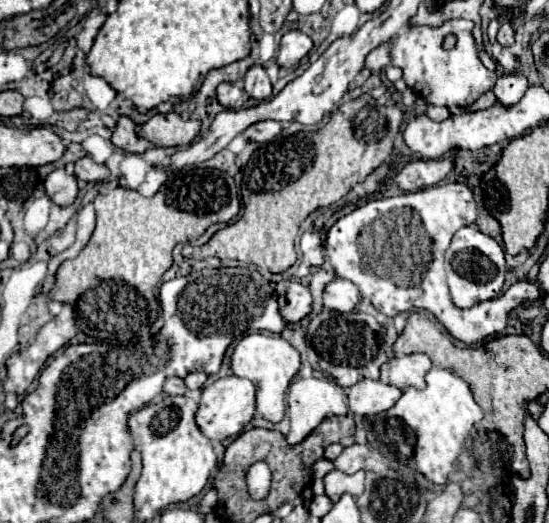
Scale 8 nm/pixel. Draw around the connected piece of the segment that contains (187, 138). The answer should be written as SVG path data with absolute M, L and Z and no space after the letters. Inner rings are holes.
M157 113L153 115L147 123L143 123L139 127L139 135L147 141L151 141L155 147L179 147L179 145L187 145L195 139L195 135L199 133L201 123L195 119L183 121L181 115L177 113Z

